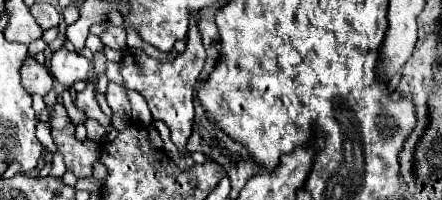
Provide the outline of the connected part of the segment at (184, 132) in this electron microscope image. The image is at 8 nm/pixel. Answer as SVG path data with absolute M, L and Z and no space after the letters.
M191 19L189 23L189 33L187 33L187 49L185 53L177 55L175 61L163 63L157 59L147 57L141 49L127 49L121 61L121 75L125 79L125 85L129 89L139 91L153 115L153 119L161 119L169 131L171 131L171 141L177 145L177 149L183 153L187 139L191 137L193 131L193 91L197 85L197 77L203 71L205 65L205 49L201 45L201 35L197 29L197 21Z

